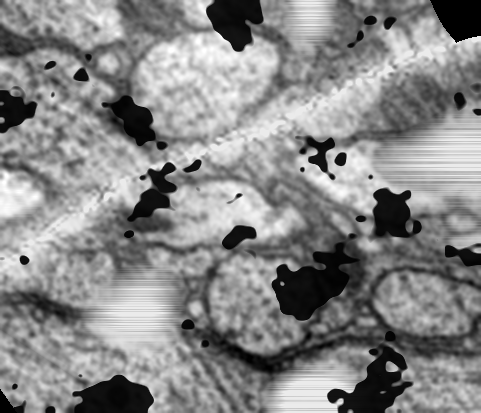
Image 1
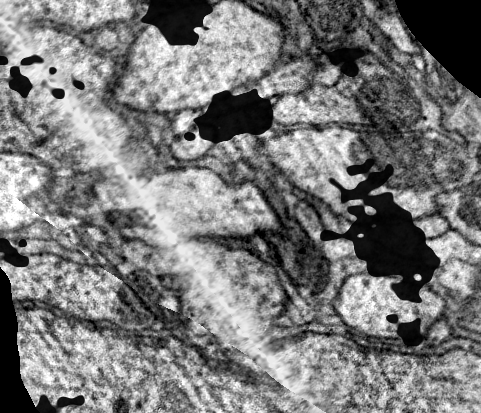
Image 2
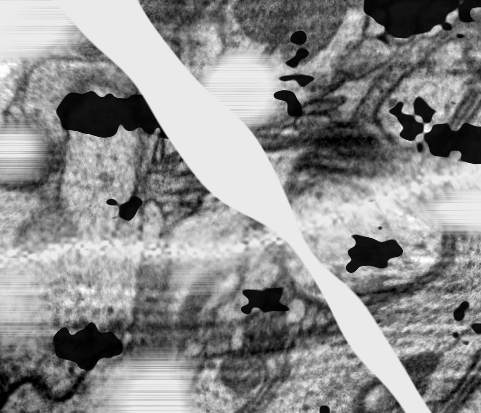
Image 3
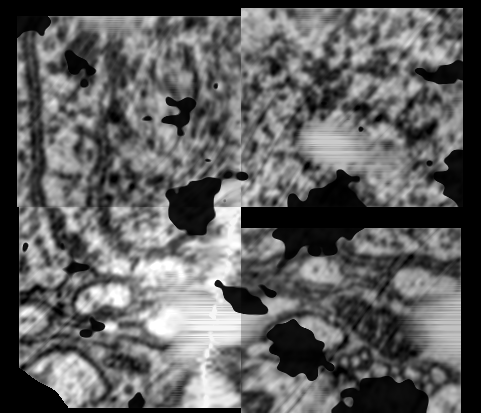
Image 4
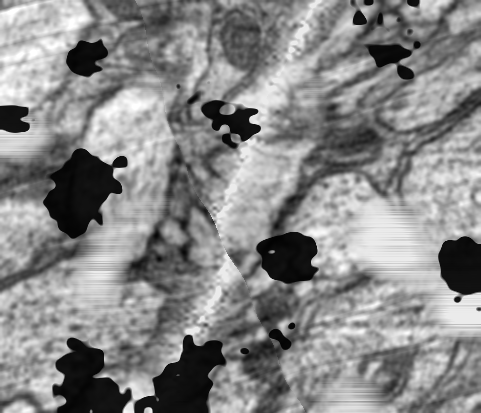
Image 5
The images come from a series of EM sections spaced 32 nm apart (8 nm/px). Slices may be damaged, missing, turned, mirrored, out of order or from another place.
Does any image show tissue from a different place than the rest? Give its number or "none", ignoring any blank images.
4

